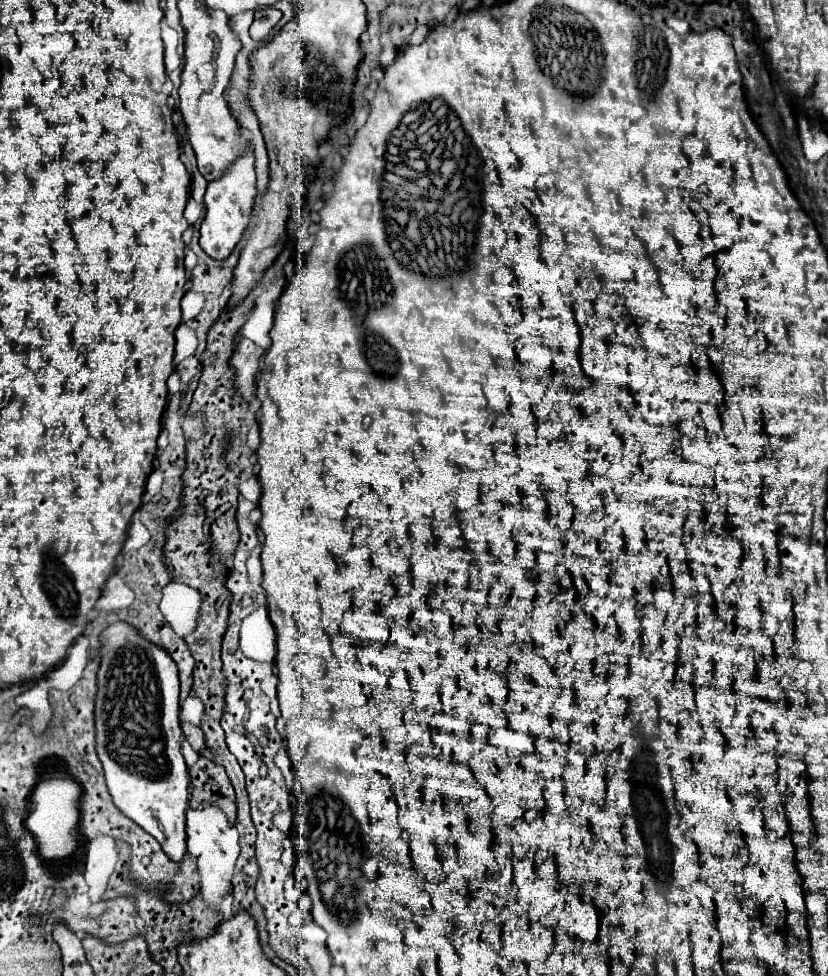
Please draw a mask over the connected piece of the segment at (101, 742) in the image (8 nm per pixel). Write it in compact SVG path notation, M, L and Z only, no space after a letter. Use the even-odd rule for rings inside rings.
M125 621L111 623L99 637L101 665L97 673L95 697L95 749L103 763L107 789L113 803L129 819L151 833L173 859L181 861L185 855L185 809L189 801L189 773L181 755L181 727L179 727L179 677L177 663L159 645L145 639L137 629Z

